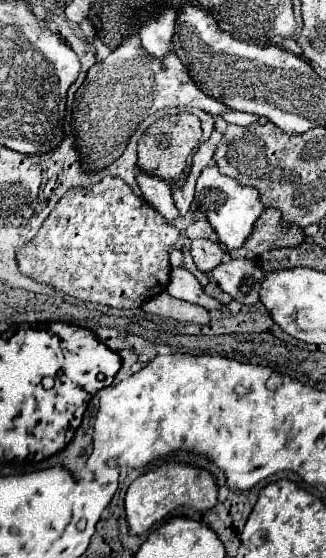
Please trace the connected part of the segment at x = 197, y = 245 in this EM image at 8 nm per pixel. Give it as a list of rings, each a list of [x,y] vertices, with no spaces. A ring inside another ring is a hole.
[[[196,239],[192,243],[194,263],[204,273],[210,273],[216,265],[220,265],[224,259],[224,253],[226,253],[226,247],[222,243],[210,241],[210,239]]]

